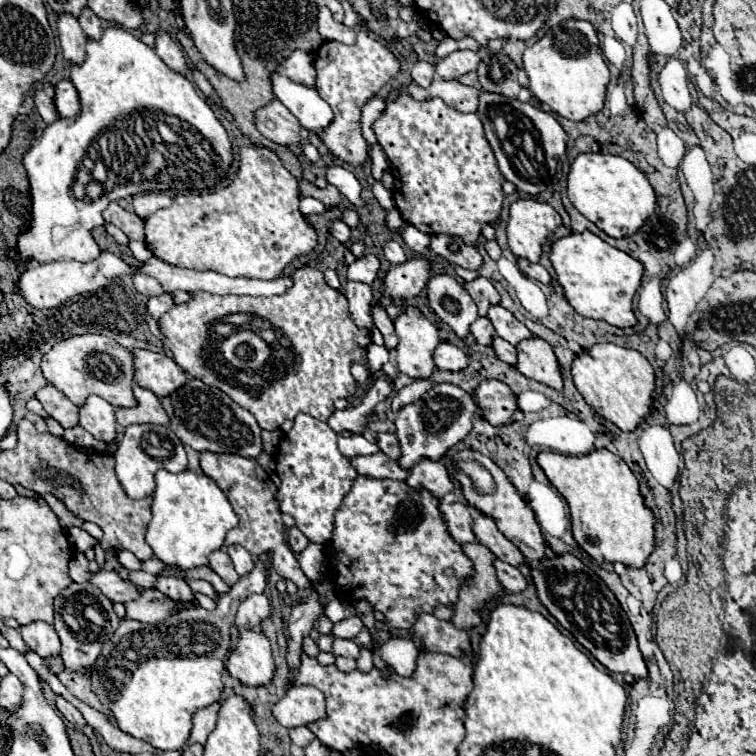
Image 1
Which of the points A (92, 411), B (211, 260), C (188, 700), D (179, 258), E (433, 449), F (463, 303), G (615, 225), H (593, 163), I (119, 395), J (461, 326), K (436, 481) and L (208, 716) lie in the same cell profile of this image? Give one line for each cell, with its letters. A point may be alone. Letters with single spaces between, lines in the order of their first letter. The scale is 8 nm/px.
A
B D
C
E
F J
G H
I
K
L

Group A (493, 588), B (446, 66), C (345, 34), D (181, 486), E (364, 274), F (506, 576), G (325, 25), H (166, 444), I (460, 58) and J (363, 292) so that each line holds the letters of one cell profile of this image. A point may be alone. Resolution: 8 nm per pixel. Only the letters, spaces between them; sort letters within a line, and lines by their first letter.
A
B I
C G
D
E
F
H
J

